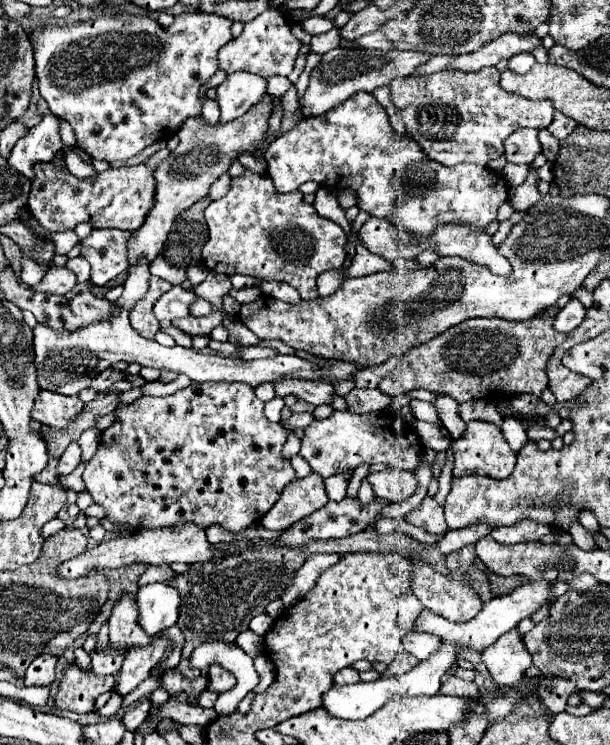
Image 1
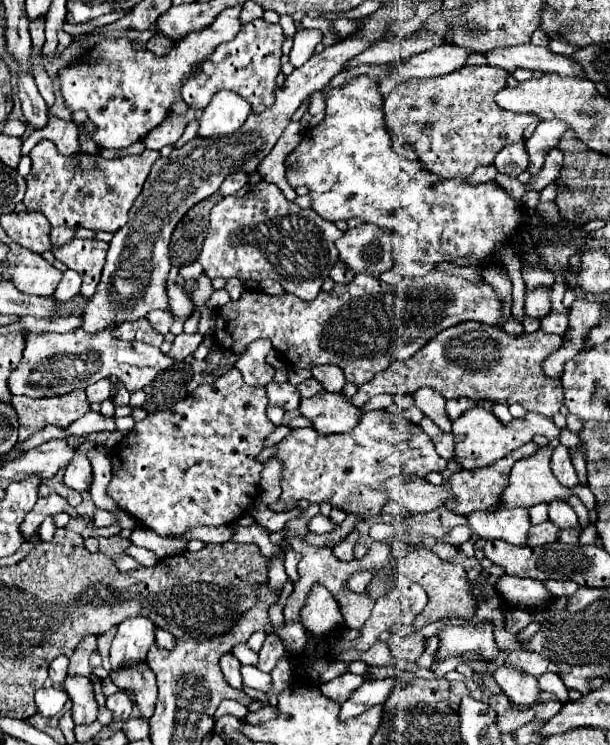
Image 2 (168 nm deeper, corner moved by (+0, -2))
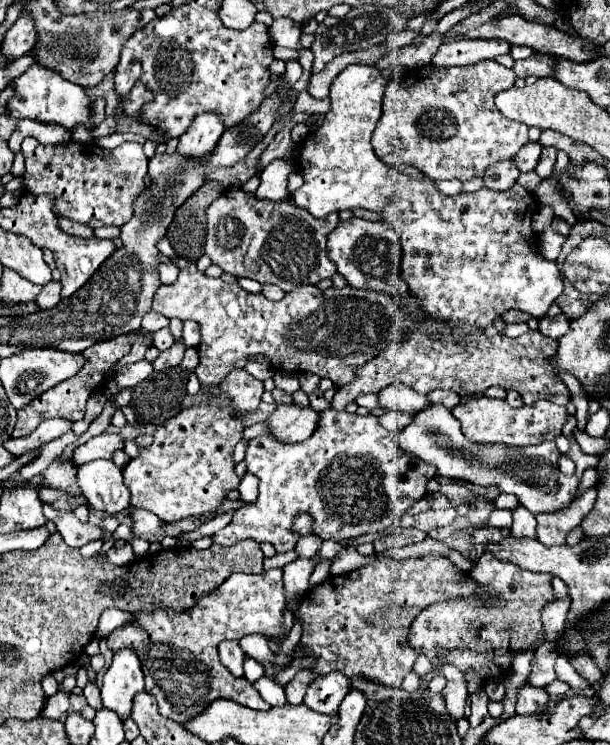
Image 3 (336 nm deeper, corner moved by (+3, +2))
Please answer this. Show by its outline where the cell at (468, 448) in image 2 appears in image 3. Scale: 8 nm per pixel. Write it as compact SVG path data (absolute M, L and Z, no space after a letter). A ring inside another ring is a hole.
M487 396L461 400L461 404L455 406L451 412L461 422L463 434L471 442L505 442L511 446L527 446L541 444L545 440L555 440L561 434L561 428L569 416L565 406L557 406L547 400L525 404L521 408L511 408L505 400L493 400Z

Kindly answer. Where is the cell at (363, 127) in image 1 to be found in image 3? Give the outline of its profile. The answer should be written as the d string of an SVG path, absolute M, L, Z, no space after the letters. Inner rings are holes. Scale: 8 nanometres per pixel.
M351 64L351 66L347 66L347 70L343 70L343 72L335 78L335 82L331 84L331 94L329 94L329 98L331 98L331 110L327 112L323 126L321 126L319 130L311 132L311 134L301 142L301 146L299 146L299 148L301 148L299 166L301 166L301 170L303 170L305 184L303 184L299 190L295 190L295 192L291 194L293 202L295 202L299 208L309 210L315 218L325 218L327 214L331 214L331 212L335 212L335 210L353 210L353 208L367 208L367 210L379 212L379 214L383 216L383 220L387 220L387 222L399 232L399 236L401 236L403 260L399 260L399 264L401 263L403 278L405 278L405 282L409 284L411 296L417 298L417 304L421 306L425 318L429 318L429 320L443 320L443 328L429 332L431 338L443 338L445 334L449 334L449 336L457 336L457 334L467 336L467 334L473 332L473 330L485 330L487 326L493 324L493 320L495 320L497 316L503 316L503 314L505 314L507 310L511 310L511 308L517 308L517 310L521 310L521 312L527 312L527 314L531 314L533 318L543 318L543 316L547 314L549 306L551 306L551 304L557 300L557 296L563 292L563 278L559 278L561 274L559 274L557 262L555 262L555 260L547 260L547 258L539 252L537 234L535 234L533 228L531 228L533 204L537 206L537 200L533 200L531 192L527 192L527 190L521 188L519 184L515 184L513 188L509 188L509 190L505 190L505 192L481 188L481 190L469 192L469 194L467 194L467 192L461 192L461 194L457 194L457 196L445 196L445 194L441 194L439 190L435 190L435 186L433 186L433 182L431 182L429 178L417 182L417 180L413 180L413 178L401 174L399 170L387 166L385 162L381 162L381 160L375 156L375 152L373 152L371 134L373 134L373 130L375 130L375 122L377 122L379 116L381 116L381 102L383 102L385 86L387 86L387 80L383 78L383 74L381 74L375 66ZM389 196L399 196L399 198L397 198L397 202L389 202ZM453 290L455 290L455 292L453 292Z

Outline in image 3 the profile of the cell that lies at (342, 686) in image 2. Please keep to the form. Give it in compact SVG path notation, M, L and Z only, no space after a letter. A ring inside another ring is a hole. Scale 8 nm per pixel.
M341 672L317 676L303 698L303 704L321 714L337 714L341 700L349 692L349 680Z

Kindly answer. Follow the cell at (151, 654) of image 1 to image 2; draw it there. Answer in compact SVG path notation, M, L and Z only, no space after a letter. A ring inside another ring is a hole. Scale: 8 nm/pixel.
M118 690L116 694L110 694L106 698L106 706L114 712L114 722L124 722L124 720L128 720L128 716L134 708L134 702L132 702L132 696L128 694L128 690Z

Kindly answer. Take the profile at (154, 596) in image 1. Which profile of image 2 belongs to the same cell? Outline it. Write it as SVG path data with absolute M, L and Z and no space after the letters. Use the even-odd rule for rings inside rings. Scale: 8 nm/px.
M144 614L124 620L118 626L118 632L110 646L112 668L120 668L130 662L146 660L148 648L156 644L154 634L156 634L156 624Z

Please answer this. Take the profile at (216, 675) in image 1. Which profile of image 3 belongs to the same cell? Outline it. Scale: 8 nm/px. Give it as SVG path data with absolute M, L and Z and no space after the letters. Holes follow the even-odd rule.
M239 640L221 642L219 644L219 656L221 656L221 662L229 668L229 672L233 676L243 676L243 662L245 662L247 654L239 646Z

